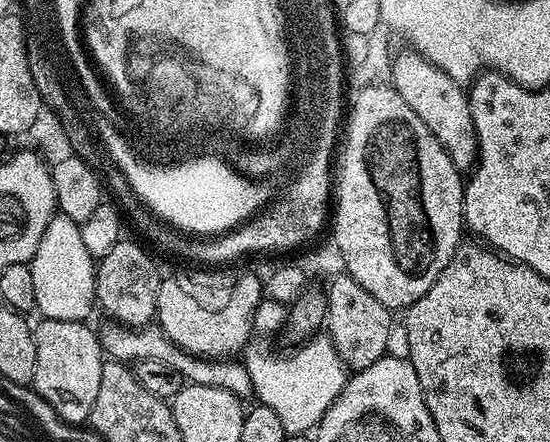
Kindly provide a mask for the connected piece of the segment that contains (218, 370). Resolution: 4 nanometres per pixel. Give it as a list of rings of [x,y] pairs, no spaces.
[[[108,323],[102,330],[99,330],[99,341],[103,352],[111,359],[123,363],[133,363],[144,359],[156,359],[157,361],[168,362],[175,370],[182,374],[183,378],[195,385],[216,386],[226,391],[232,391],[237,397],[246,399],[253,394],[251,387],[251,376],[243,362],[234,359],[212,360],[207,358],[194,357],[184,353],[177,345],[171,343],[161,330],[154,327],[125,327],[117,323]]]

